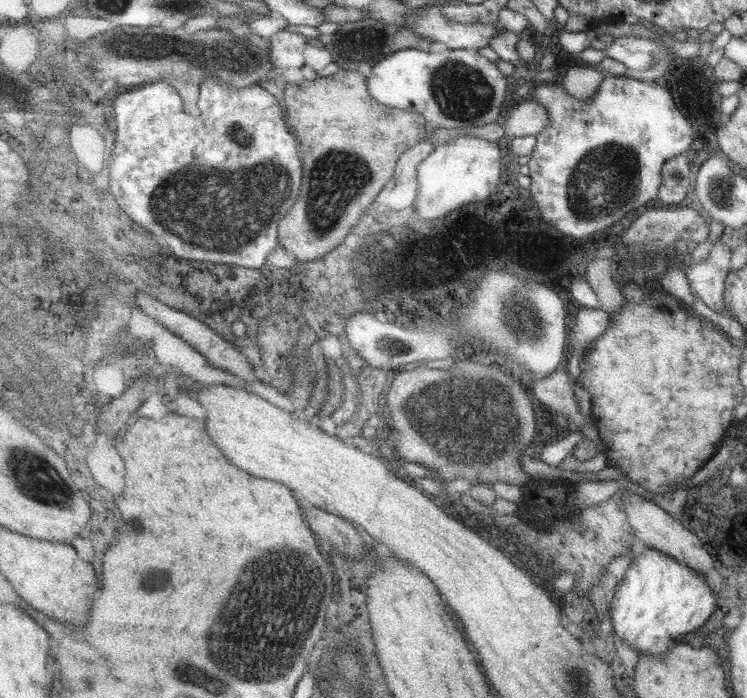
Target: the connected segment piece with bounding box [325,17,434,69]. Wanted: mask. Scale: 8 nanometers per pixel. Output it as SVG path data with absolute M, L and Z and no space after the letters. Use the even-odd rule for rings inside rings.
M369 17L358 21L342 23L340 33L330 42L325 43L325 53L332 56L332 61L335 62L339 68L357 69L362 62L373 67L376 63L389 58L391 54L398 50L416 48L417 50L428 51L433 41L433 39L417 35L415 31L407 27L389 25L385 21ZM353 62L355 62L355 64L353 64Z

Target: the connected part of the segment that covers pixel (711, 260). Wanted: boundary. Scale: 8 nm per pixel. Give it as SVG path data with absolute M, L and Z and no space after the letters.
M718 238L711 244L709 255L704 260L691 263L683 269L690 290L706 307L718 314L721 314L720 310L724 307L722 297L724 281L729 272L729 258L729 247L725 247Z

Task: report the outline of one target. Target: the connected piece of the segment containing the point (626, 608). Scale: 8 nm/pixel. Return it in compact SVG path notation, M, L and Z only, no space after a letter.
M646 547L641 555L632 558L622 573L613 600L608 603L612 630L636 652L661 657L677 643L679 636L707 622L717 598L713 598L704 576L657 549Z

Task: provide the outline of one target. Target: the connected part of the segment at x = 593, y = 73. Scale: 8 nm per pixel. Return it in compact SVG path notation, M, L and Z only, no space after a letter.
M573 66L573 68L569 68L565 72L565 76L563 76L563 80L559 84L561 84L560 88L569 97L583 102L583 100L589 100L589 98L593 97L603 77L601 71L591 68L591 66L588 66L588 68Z

